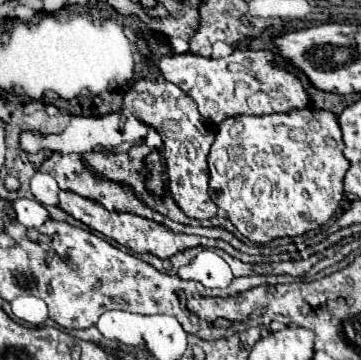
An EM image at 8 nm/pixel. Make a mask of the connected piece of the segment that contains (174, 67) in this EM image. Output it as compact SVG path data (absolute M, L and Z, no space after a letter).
M235 50L233 54L217 60L195 54L171 54L157 60L157 70L165 80L187 92L197 102L199 112L215 124L237 114L265 116L309 106L303 84L285 68L275 66L271 52Z

